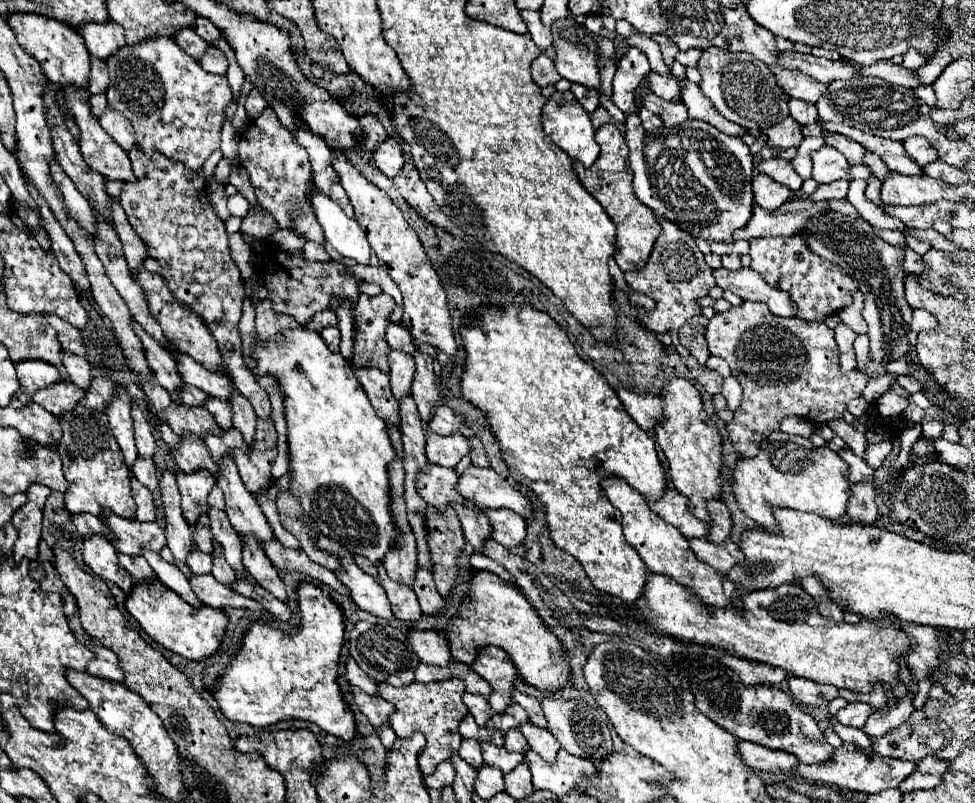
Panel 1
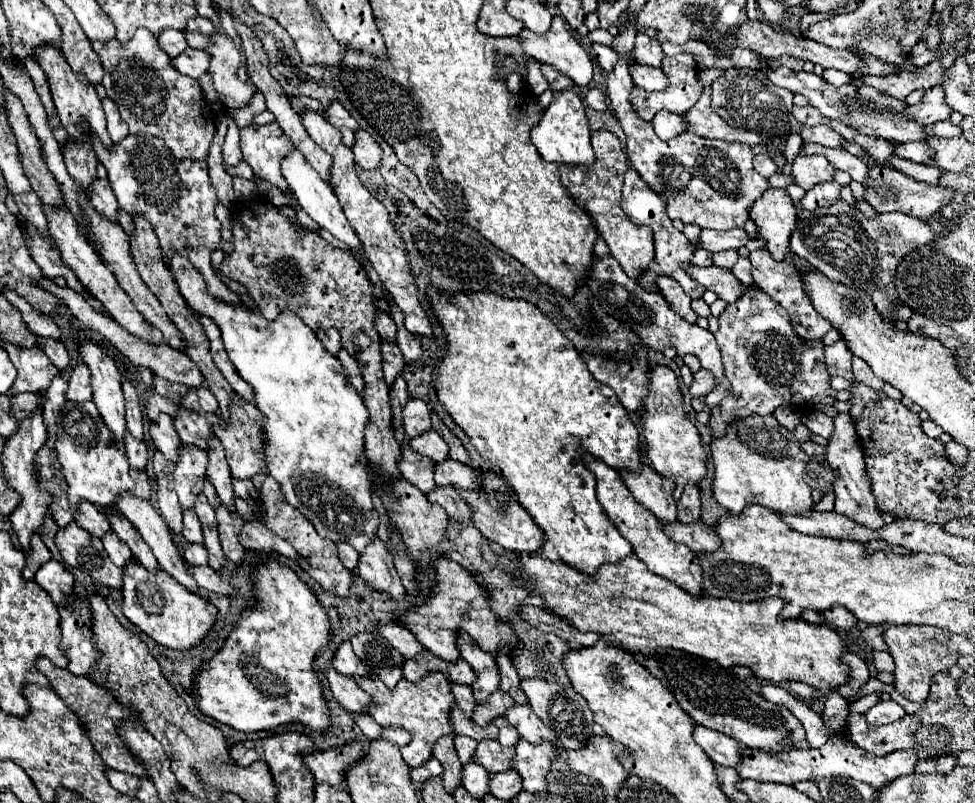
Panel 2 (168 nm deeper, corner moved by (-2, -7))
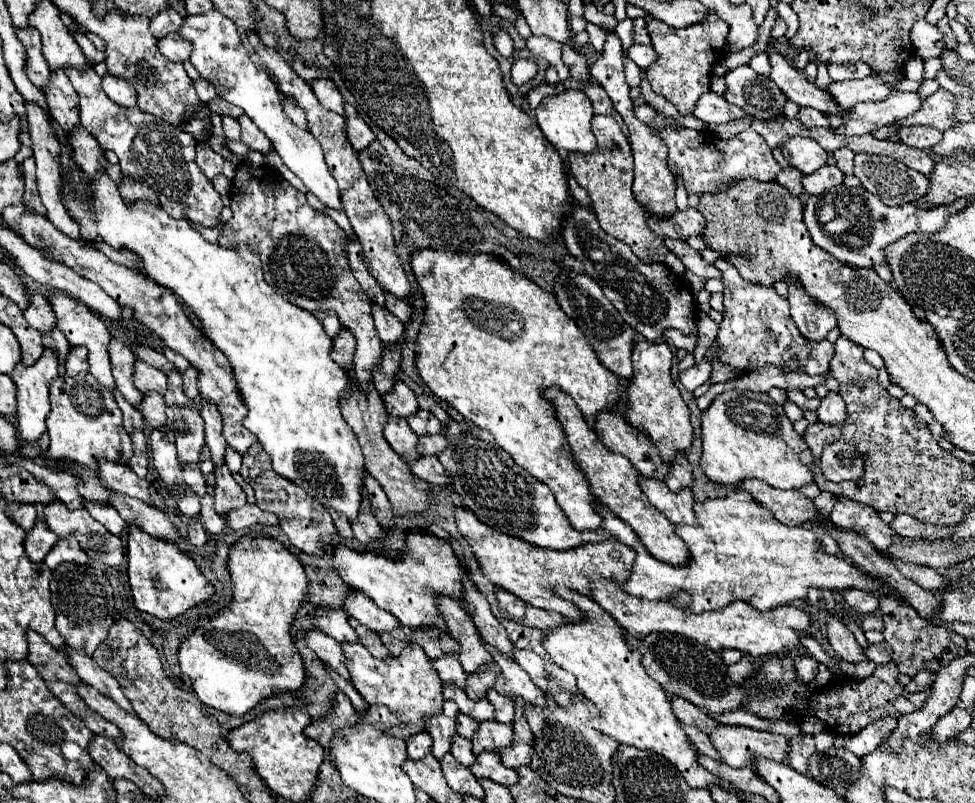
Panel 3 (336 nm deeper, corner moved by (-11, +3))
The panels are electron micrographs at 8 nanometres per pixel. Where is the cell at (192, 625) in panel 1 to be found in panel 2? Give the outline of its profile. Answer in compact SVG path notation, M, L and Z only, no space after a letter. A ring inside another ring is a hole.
M130 562L124 568L124 586L122 586L124 602L122 612L124 616L136 624L144 634L148 634L158 644L172 648L172 650L192 650L206 634L212 630L216 622L216 606L208 600L190 594L184 586L180 586L174 578L170 578L166 572L148 572L138 562Z

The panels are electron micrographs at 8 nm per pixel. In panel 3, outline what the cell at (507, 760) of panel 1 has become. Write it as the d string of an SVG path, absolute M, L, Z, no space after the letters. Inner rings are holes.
M495 720L479 724L477 732L471 736L471 744L473 744L475 754L479 754L483 750L497 752L499 748L509 748L511 740L513 740L511 726L495 722Z

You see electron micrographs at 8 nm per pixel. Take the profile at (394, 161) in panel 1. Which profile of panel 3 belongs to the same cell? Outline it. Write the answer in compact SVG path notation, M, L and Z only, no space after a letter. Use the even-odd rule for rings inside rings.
M345 102L343 110L345 110L345 134L347 134L347 140L359 152L359 150L367 148L375 140L375 136L373 136L369 126L363 122L363 118L357 114L357 110L351 104Z

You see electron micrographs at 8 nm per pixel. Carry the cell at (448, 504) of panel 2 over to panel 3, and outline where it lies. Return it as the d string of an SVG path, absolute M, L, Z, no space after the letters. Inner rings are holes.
M419 456L417 460L413 460L413 464L409 464L409 468L415 476L433 486L443 486L443 488L449 486L449 478L443 474L445 468L435 456Z

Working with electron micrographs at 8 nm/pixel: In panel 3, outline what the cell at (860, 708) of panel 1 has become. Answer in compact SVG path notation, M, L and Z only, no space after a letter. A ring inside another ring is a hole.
M917 672L917 676L913 676L913 680L905 686L907 692L921 692L925 688L931 688L931 684L935 682L935 672Z

